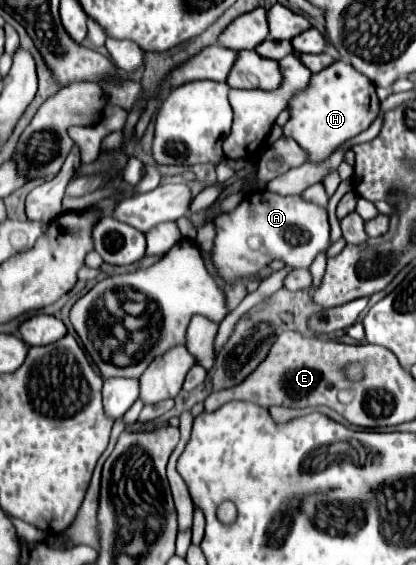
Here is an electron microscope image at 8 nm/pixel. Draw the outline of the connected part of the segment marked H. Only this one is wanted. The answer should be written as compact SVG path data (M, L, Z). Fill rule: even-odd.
M338 60L324 68L324 72L312 74L312 90L308 88L308 92L300 92L300 96L292 98L292 104L288 104L290 120L284 126L284 136L300 142L300 148L308 154L306 162L322 164L340 144L364 132L378 116L378 108L380 100L374 84L350 64Z

